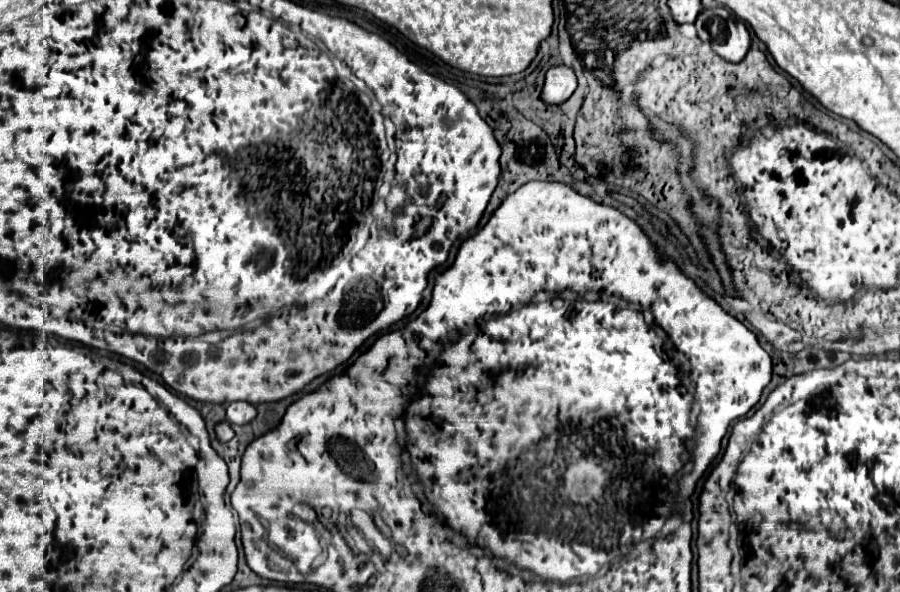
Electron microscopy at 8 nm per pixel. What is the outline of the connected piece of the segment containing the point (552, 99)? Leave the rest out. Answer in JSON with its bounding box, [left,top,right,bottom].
[541,66,577,104]

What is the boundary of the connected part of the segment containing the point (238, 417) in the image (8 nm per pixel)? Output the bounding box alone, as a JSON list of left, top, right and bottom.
[227,402,257,424]

